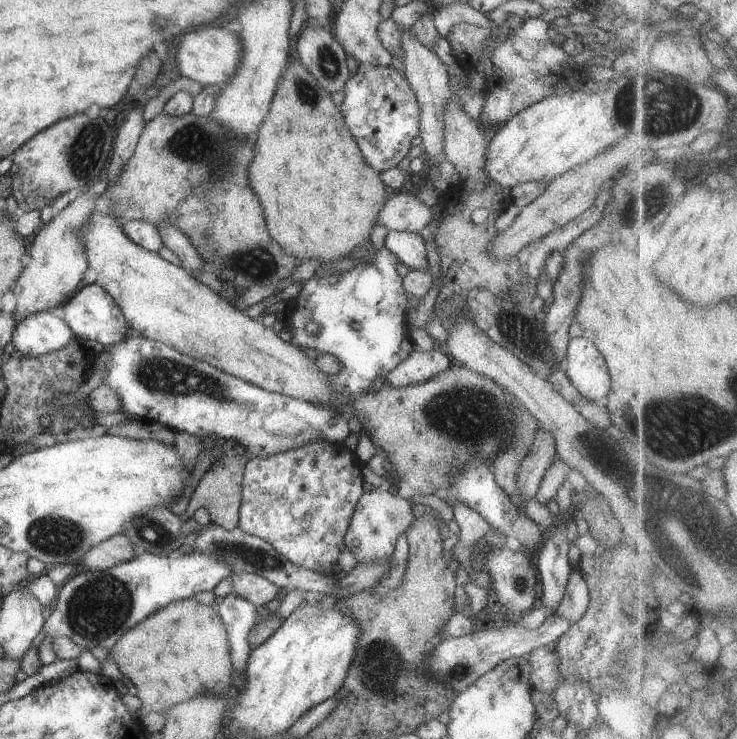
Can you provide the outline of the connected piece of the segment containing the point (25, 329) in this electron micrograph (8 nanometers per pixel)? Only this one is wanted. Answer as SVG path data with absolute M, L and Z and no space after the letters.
M38 312L15 327L11 342L23 357L40 357L66 348L74 337L74 332L62 318L49 312Z

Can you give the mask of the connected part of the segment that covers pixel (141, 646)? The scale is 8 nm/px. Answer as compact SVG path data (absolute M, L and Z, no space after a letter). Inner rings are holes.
M194 597L170 602L144 618L112 646L110 655L121 674L138 691L137 698L142 707L136 716L141 720L151 712L163 714L174 704L186 702L198 694L210 692L229 697L233 692L226 628L215 606L200 604Z

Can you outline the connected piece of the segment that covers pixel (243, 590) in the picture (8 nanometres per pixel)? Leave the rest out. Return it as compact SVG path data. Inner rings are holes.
M246 572L233 574L231 586L232 594L238 594L240 598L244 598L245 601L262 610L280 601L284 594L278 586L266 578Z

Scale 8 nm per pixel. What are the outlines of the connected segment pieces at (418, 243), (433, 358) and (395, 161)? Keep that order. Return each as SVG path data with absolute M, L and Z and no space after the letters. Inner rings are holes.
M392 231L386 236L385 246L410 270L429 269L423 236L405 231Z
M439 345L426 352L412 351L386 376L386 384L398 388L427 382L447 370L451 362L452 359Z
M358 64L357 72L348 76L342 90L345 93L340 106L342 117L365 161L378 173L397 167L411 153L412 140L419 136L420 127L416 94L405 76L393 67Z

